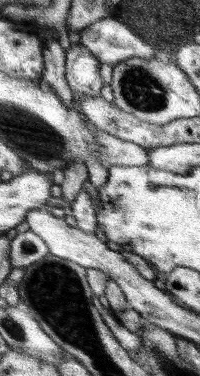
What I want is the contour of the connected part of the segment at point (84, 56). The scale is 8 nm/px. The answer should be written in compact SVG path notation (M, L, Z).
M81 42L71 44L66 51L66 78L73 92L75 102L73 105L82 115L84 124L93 127L86 119L80 108L80 101L89 97L99 97L104 86L100 74L102 63Z

